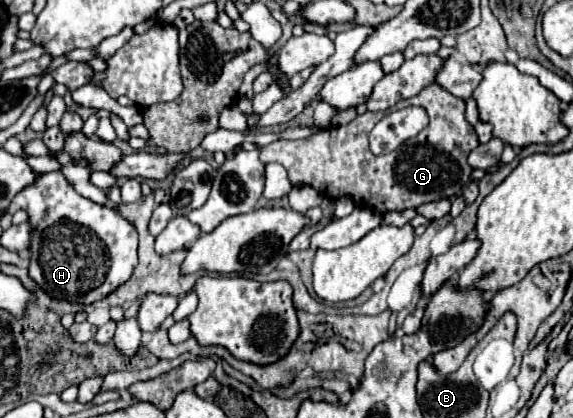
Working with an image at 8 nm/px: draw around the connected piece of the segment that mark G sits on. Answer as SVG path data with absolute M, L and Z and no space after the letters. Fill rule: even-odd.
M431 83L415 97L405 99L403 107L407 105L423 107L429 115L429 125L391 153L373 155L369 151L369 131L381 119L381 113L367 111L349 125L323 129L305 139L279 139L261 149L261 161L281 163L293 185L309 185L331 199L347 195L355 205L373 207L381 215L461 195L473 173L467 165L467 155L479 145L473 127L465 119L465 101Z

